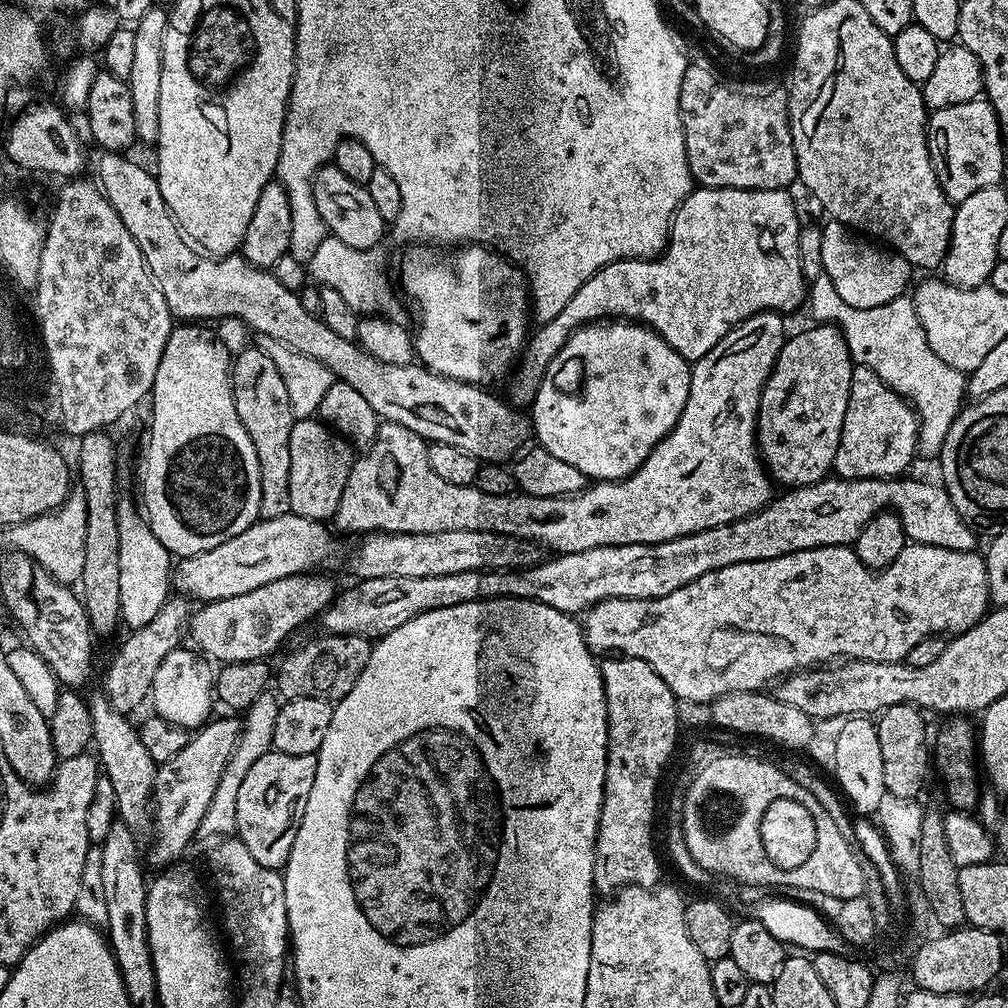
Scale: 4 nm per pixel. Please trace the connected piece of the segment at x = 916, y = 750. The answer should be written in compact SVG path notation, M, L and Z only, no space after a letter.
M895 704L886 711L879 713L875 721L878 730L878 746L882 749L882 782L884 791L895 798L916 800L923 790L924 783L930 776L930 732L928 736L928 724L924 721L925 713L914 704Z

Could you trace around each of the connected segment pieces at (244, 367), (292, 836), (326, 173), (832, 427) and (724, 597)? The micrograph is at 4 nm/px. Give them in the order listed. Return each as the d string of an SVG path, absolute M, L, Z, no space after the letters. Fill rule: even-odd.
M249 346L240 353L235 353L230 364L232 377L232 397L234 410L238 410L238 418L242 426L246 426L246 434L250 434L250 442L254 442L254 454L258 454L258 482L262 486L259 519L269 520L291 513L290 506L290 430L294 423L290 398L286 395L286 382L282 382L282 374L278 374L278 366L270 359L270 354L261 348Z
M269 750L265 756L258 758L258 762L254 762L254 766L250 766L242 787L238 789L235 835L246 844L246 849L262 866L280 870L288 863L317 770L315 752L286 754Z
M324 164L312 175L312 189L318 214L322 214L329 233L335 239L346 242L348 248L372 250L377 247L375 244L386 236L386 222L382 214L378 214L367 187L358 182L350 182L350 178L346 178L346 174L342 174L336 164Z
M817 323L816 328L807 331L806 334L785 339L782 350L776 359L776 365L772 367L772 372L769 374L760 395L760 409L756 419L756 442L760 450L760 458L769 477L777 485L779 485L778 483L785 484L783 487L788 490L801 488L825 479L833 471L832 463L838 454L838 442L842 438L842 418L846 418L846 402L850 398L850 378L852 377L853 367L854 363L848 349L848 342L843 332L833 323Z
M905 543L902 554L890 562L885 568L868 568L858 558L855 547L839 544L838 546L822 546L810 550L798 550L794 554L786 554L782 558L770 558L758 562L738 562L734 566L722 566L722 570L710 570L710 574L702 574L694 582L674 590L674 594L666 594L653 600L627 600L626 598L610 598L602 600L587 609L582 616L584 640L596 654L619 654L633 656L646 662L670 686L677 701L689 700L711 704L719 696L731 692L759 692L765 687L767 680L779 681L793 672L811 670L829 662L844 660L869 660L870 662L904 662L907 661L910 650L918 646L927 636L959 634L968 628L973 628L989 611L988 571L984 565L985 557L979 556L979 551L959 552L942 546L929 544Z

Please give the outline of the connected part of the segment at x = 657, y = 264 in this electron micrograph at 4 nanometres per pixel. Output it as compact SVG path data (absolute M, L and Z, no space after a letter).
M693 187L691 194L678 206L678 210L672 218L672 226L668 229L668 244L659 256L650 260L619 260L602 266L602 270L598 270L590 278L586 278L586 282L582 282L582 286L578 286L578 291L574 293L574 298L570 298L570 302L566 302L566 306L562 310L558 310L558 314L553 320L540 324L537 327L537 332L535 329L527 337L518 357L518 363L510 376L512 385L509 386L508 392L512 395L510 397L511 403L516 406L531 405L532 401L536 399L540 383L550 366L550 362L556 357L558 350L562 350L562 346L568 341L570 334L579 330L582 324L600 322L605 318L615 318L621 322L635 322L645 325L654 329L666 342L670 342L670 346L674 346L674 350L678 350L678 354L682 354L684 360L695 362L701 360L730 329L736 327L737 324L741 324L742 321L749 320L752 316L758 316L762 312L785 314L799 309L806 300L806 281L799 260L799 232L802 227L802 221L796 217L796 204L792 201L790 193L791 191L783 188L778 190L752 190L750 188Z

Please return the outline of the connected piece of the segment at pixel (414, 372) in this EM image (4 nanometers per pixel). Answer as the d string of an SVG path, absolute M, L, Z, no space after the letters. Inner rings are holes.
M104 152L101 157L96 164L95 175L98 177L98 183L105 197L118 212L119 218L122 218L134 242L138 244L142 258L145 259L145 266L152 273L153 279L165 296L166 306L177 321L204 322L200 320L220 320L223 316L233 316L234 319L249 324L254 330L253 333L270 336L290 346L295 352L301 352L322 362L322 366L332 371L337 381L354 386L354 389L370 402L370 406L381 421L406 426L406 430L414 430L414 434L429 442L446 442L449 446L458 446L458 450L466 450L466 454L475 456L481 462L507 461L508 455L511 457L519 453L529 443L529 417L525 413L523 416L520 413L523 411L519 407L508 402L503 404L494 393L488 392L492 390L487 387L467 384L449 376L440 376L419 362L406 366L383 364L378 358L369 354L367 347L359 348L356 340L347 340L334 334L334 330L330 330L330 326L326 326L326 322L321 320L319 315L307 311L302 306L295 291L291 292L278 277L271 276L273 274L271 271L256 268L240 254L217 258L194 250L193 245L185 239L168 212L166 202L162 198L162 190L158 190L155 175L149 169L147 172L142 165L127 160L129 158L127 155Z

